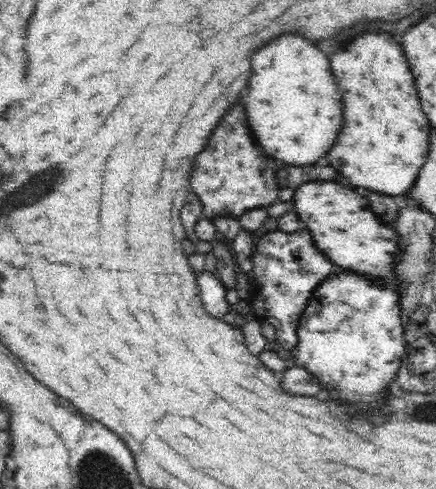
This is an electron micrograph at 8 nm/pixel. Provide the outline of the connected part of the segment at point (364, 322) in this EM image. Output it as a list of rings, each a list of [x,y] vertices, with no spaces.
[[[337,273],[317,285],[297,325],[295,361],[319,379],[321,387],[335,391],[349,413],[375,411],[385,403],[389,383],[396,381],[407,351],[404,325],[399,318],[399,293],[388,283]]]

